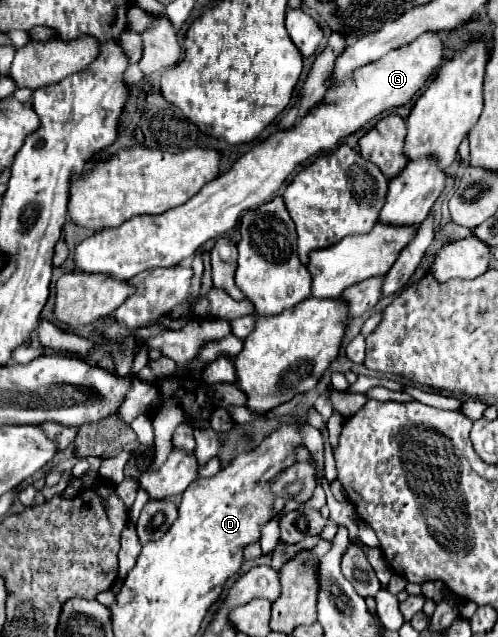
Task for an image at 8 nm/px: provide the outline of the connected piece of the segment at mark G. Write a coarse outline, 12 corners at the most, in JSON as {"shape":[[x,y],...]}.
{"shape":[[446,32],[328,90],[294,128],[186,204],[102,228],[80,272],[176,266],[280,190],[292,170],[404,106],[444,62]]}

